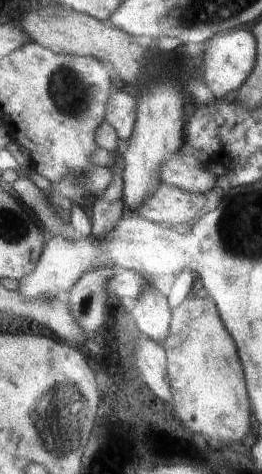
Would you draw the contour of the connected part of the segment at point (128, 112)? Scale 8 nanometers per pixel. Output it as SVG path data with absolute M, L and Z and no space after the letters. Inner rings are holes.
M124 91L112 93L106 122L112 123L118 129L118 135L124 141L130 141L136 131L138 123L138 102L139 99Z

